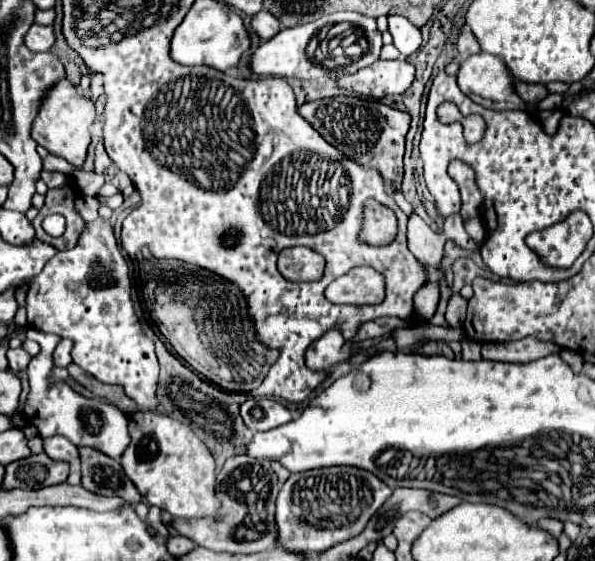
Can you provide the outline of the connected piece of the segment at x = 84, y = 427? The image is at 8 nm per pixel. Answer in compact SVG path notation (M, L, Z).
M28 328L26 336L30 340L36 340L40 344L40 352L30 360L26 372L30 380L30 394L24 402L24 416L28 424L38 428L38 434L42 438L50 436L66 436L76 446L90 446L100 450L102 454L118 460L124 452L124 448L130 444L128 434L128 418L124 412L120 412L116 406L112 406L104 398L86 398L78 392L74 392L66 382L50 382L50 372L54 368L54 350L58 342L62 340L56 334L46 334L36 328Z

